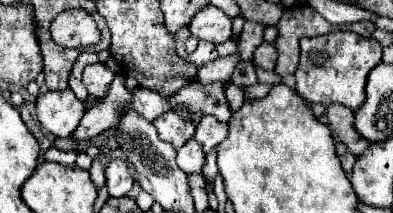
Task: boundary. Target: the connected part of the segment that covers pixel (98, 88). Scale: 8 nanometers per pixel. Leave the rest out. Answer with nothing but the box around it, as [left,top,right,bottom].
[84,63,114,97]

